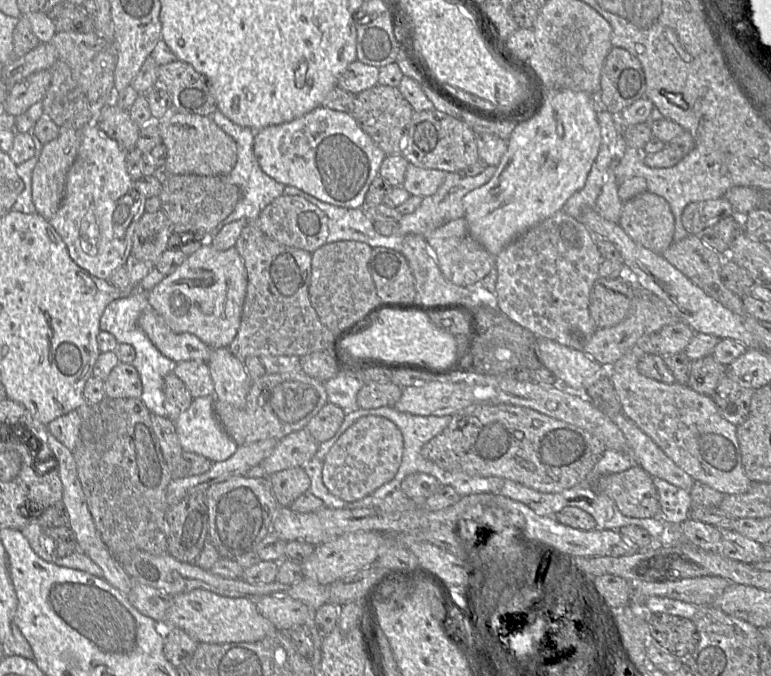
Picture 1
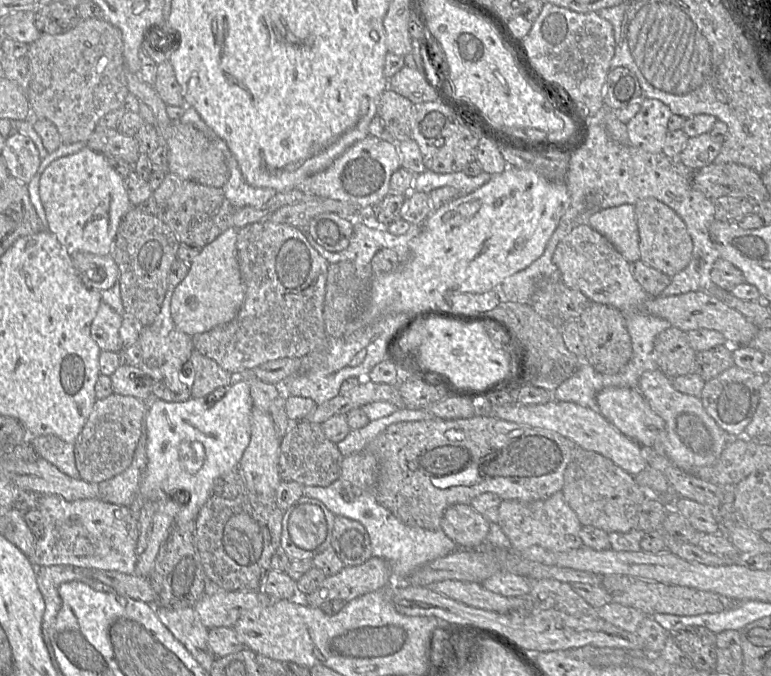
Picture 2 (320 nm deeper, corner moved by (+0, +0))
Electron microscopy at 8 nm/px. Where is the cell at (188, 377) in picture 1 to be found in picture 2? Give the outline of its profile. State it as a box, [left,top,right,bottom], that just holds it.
[190,350,234,398]

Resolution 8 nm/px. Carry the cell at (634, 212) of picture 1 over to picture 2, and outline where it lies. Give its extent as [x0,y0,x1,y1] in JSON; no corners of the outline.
[634,198,693,277]

